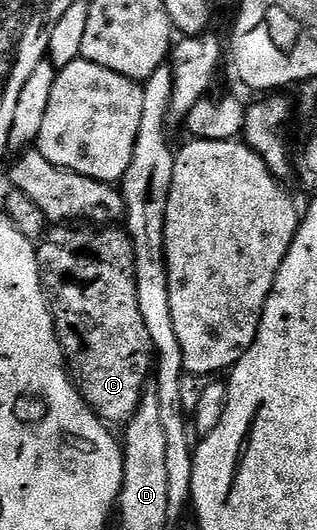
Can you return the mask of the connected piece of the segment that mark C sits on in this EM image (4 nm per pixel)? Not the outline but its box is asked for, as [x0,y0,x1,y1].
[36,226,154,425]

